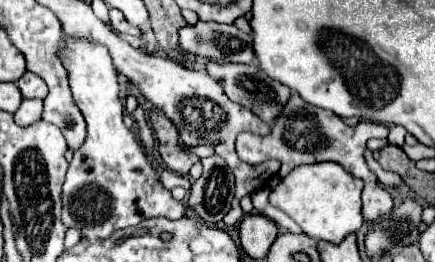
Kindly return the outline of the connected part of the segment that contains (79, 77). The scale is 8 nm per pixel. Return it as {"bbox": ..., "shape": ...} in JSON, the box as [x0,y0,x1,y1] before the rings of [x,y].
{"bbox":[57,36,183,242],"shape":[[[65,36],[57,56],[63,60],[73,100],[87,122],[87,140],[73,154],[63,184],[63,222],[69,228],[79,228],[83,238],[95,242],[111,236],[119,228],[137,226],[145,218],[165,216],[177,220],[183,216],[183,204],[173,200],[169,190],[161,186],[159,172],[149,166],[141,144],[123,124],[117,70],[109,50],[95,40]]]}

